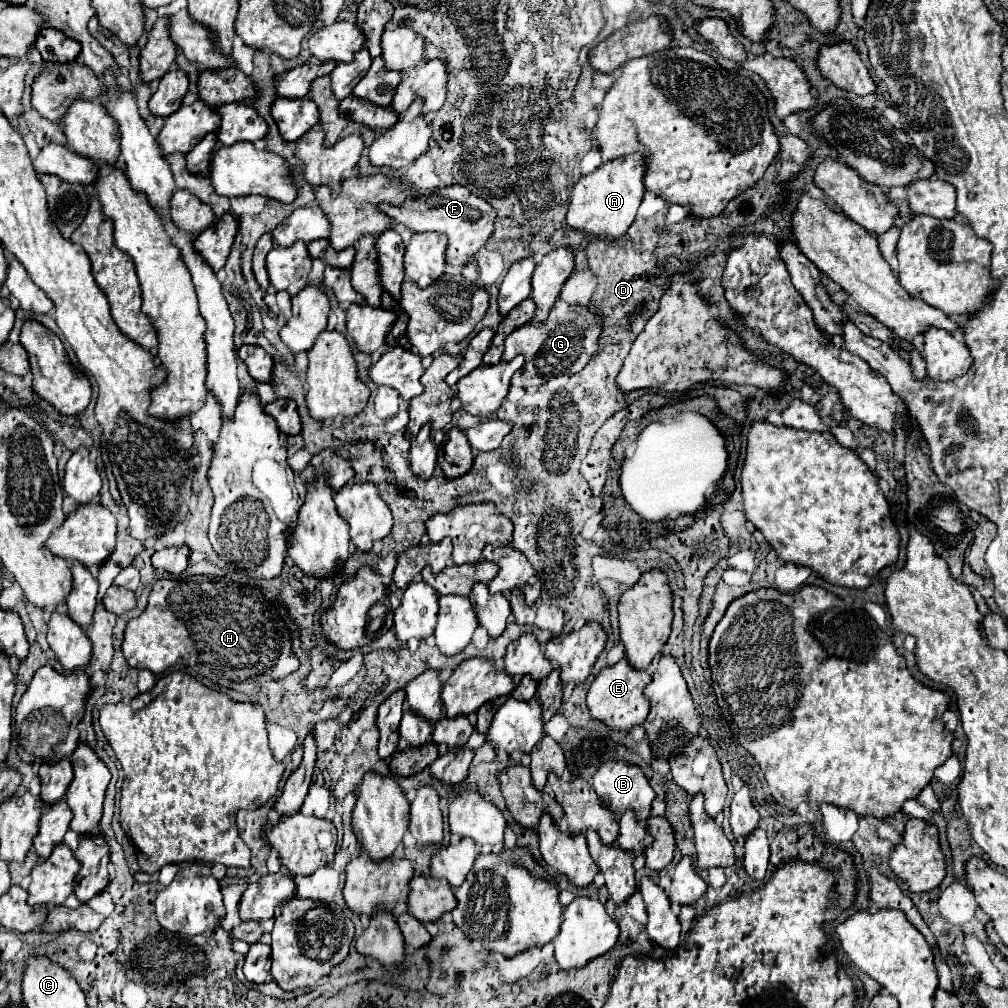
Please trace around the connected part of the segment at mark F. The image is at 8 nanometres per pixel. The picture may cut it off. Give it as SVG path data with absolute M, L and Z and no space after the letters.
M451 186L443 188L437 194L429 196L429 202L423 200L407 200L405 206L387 206L381 204L381 210L391 216L397 224L403 224L415 232L443 232L449 236L449 252L447 260L451 266L463 268L473 256L487 244L493 234L493 222L497 212L479 196L475 196L469 188Z

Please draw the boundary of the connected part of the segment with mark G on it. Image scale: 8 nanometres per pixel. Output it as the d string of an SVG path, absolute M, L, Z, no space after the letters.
M561 298L557 300L555 308L551 310L549 318L545 322L529 322L511 332L505 340L505 352L503 360L513 360L517 354L525 356L525 368L513 376L513 386L541 386L555 374L561 374L563 370L567 374L575 374L581 368L573 368L573 364L583 354L583 368L589 364L589 360L599 352L599 336L603 332L603 316L599 312L591 312L589 308L581 304L567 304Z

